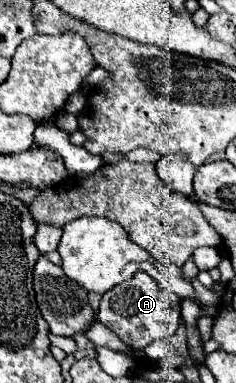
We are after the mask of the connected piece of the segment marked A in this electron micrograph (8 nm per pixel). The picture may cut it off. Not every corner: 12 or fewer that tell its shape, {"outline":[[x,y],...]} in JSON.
{"outline":[[146,272],[102,296],[98,320],[146,348],[178,330],[180,296]]}

